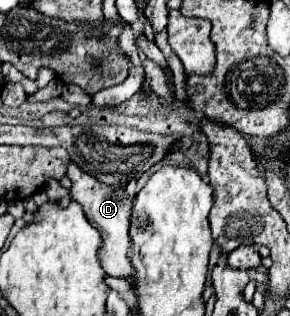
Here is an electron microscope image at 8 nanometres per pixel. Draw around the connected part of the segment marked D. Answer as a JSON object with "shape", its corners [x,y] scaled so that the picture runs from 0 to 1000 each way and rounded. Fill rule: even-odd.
{"shape":[[[238,513],[231,519],[231,544],[224,557],[238,557],[245,570],[245,633],[272,639],[300,696],[314,703],[321,722],[341,728],[355,772],[348,772],[348,848],[362,854],[362,867],[376,873],[438,873],[459,861],[459,842],[445,835],[445,665],[452,665],[452,633],[431,620],[431,601],[417,589],[376,589],[355,576],[334,576],[321,557],[293,551],[266,519]]]}

